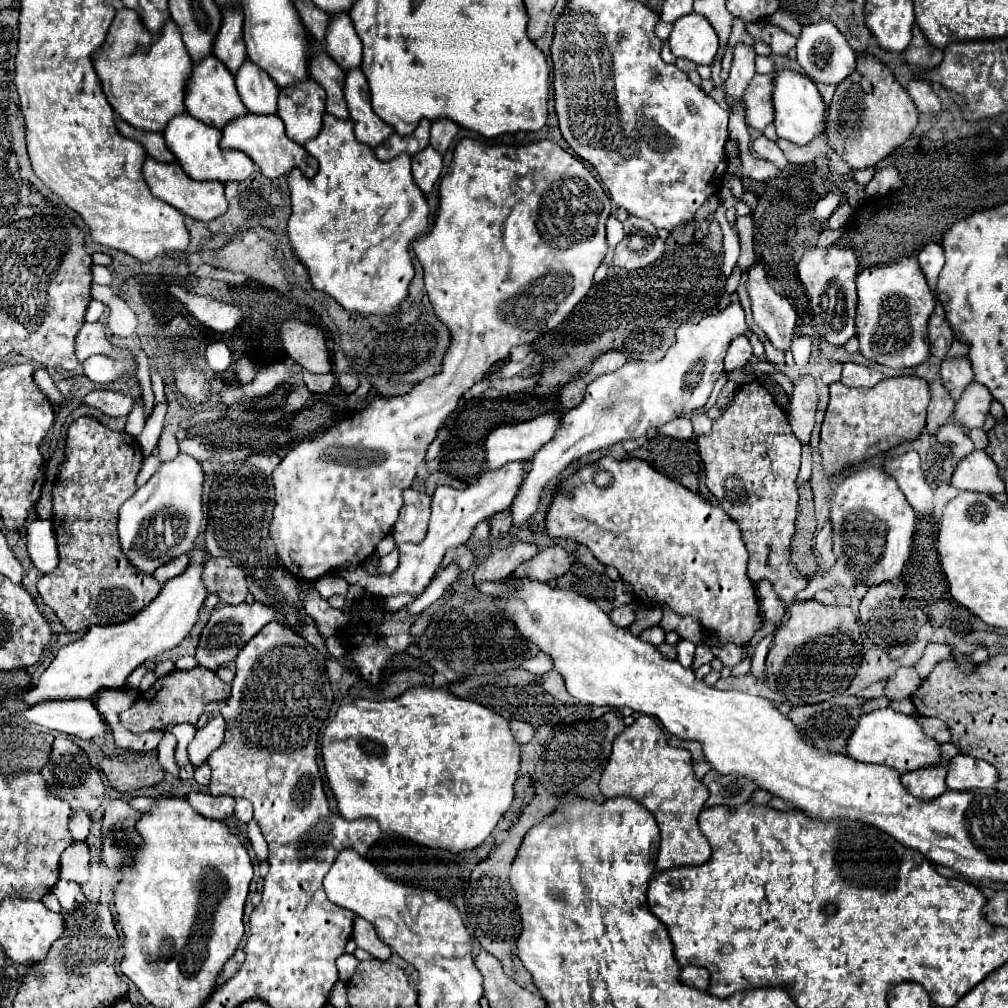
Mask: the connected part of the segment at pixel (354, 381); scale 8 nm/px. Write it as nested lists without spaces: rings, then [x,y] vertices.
[[[340,373],[338,375],[338,383],[346,393],[354,393],[358,389],[358,377],[350,375],[350,373]]]

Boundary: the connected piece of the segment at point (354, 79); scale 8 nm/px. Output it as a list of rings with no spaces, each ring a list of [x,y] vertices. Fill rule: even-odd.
[[[356,67],[352,71],[346,71],[344,99],[350,111],[350,119],[354,121],[354,133],[362,143],[376,147],[386,137],[390,137],[394,129],[378,119],[378,115],[374,115],[368,95],[370,91],[366,87],[366,77],[362,75],[362,69]]]

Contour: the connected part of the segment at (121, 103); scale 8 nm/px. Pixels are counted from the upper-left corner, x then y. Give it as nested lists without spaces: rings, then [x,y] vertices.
[[[124,7],[116,13],[102,47],[92,57],[94,57],[94,69],[104,85],[104,93],[110,105],[130,125],[144,131],[162,131],[174,115],[184,113],[184,91],[186,91],[186,79],[192,71],[192,59],[190,55],[186,55],[186,47],[180,39],[178,25],[172,19],[166,19],[164,27],[158,33],[150,33],[142,25],[140,15],[134,9]]]

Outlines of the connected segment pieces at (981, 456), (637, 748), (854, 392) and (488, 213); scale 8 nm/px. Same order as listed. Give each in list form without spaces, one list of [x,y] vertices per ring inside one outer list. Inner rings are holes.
[[[972,451],[966,459],[962,459],[950,483],[960,491],[976,491],[986,495],[1004,493],[1004,481],[998,475],[998,467],[986,451]]]
[[[638,715],[636,721],[614,739],[612,755],[600,779],[600,789],[606,799],[628,795],[652,811],[662,835],[656,871],[702,865],[710,859],[712,851],[708,839],[698,827],[698,813],[708,799],[708,789],[694,775],[690,751],[668,745],[666,731],[654,717]]]
[[[920,377],[884,379],[872,389],[850,389],[842,383],[830,385],[830,405],[820,433],[822,469],[828,479],[852,469],[866,459],[886,453],[892,447],[914,441],[926,425],[926,409],[930,403],[928,383]]]
[[[462,139],[456,143],[454,161],[452,161],[448,173],[440,181],[440,207],[438,207],[434,225],[426,235],[416,239],[412,245],[420,265],[424,269],[424,285],[426,285],[430,303],[434,307],[434,313],[448,327],[448,331],[452,335],[452,343],[444,355],[442,373],[416,383],[402,397],[376,397],[366,409],[358,411],[350,419],[340,421],[338,425],[334,425],[334,429],[330,427],[328,431],[322,431],[312,439],[304,439],[294,449],[290,449],[288,455],[280,461],[280,465],[274,471],[276,505],[274,505],[274,519],[270,523],[270,535],[276,545],[278,557],[282,559],[286,569],[296,579],[316,581],[318,577],[322,577],[330,571],[338,571],[344,563],[360,565],[366,557],[370,557],[374,553],[376,545],[390,533],[390,529],[394,527],[394,523],[398,519],[398,513],[402,507],[402,491],[410,487],[418,465],[424,461],[428,445],[436,439],[436,435],[442,429],[442,425],[446,423],[448,415],[456,409],[460,397],[474,383],[482,381],[484,375],[490,373],[490,367],[496,361],[506,359],[512,347],[522,345],[522,343],[532,343],[538,335],[544,335],[544,333],[552,331],[556,325],[560,325],[566,319],[566,315],[576,307],[576,303],[588,293],[588,289],[592,287],[594,271],[600,267],[600,263],[606,255],[606,249],[608,249],[608,245],[606,245],[606,219],[608,217],[610,217],[610,199],[606,197],[600,183],[584,167],[582,161],[578,161],[574,155],[570,155],[568,151],[564,151],[560,145],[556,145],[552,141],[536,141],[536,143],[530,143],[524,147],[516,147],[516,149],[512,149],[510,145],[484,145],[474,139]]]

